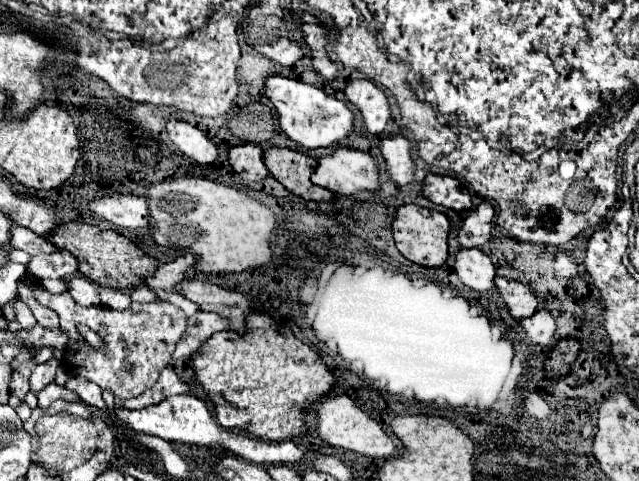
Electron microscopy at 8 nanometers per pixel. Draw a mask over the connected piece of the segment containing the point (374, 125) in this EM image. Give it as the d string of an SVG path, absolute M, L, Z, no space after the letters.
M353 80L345 88L345 96L361 110L363 122L371 134L381 134L383 126L393 118L387 94L371 80Z

